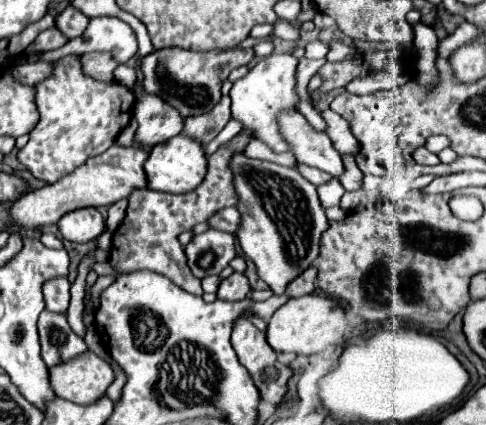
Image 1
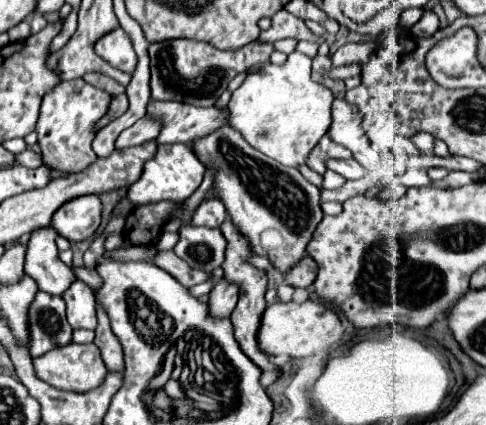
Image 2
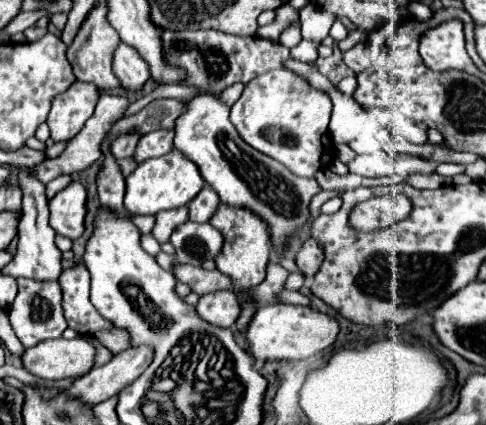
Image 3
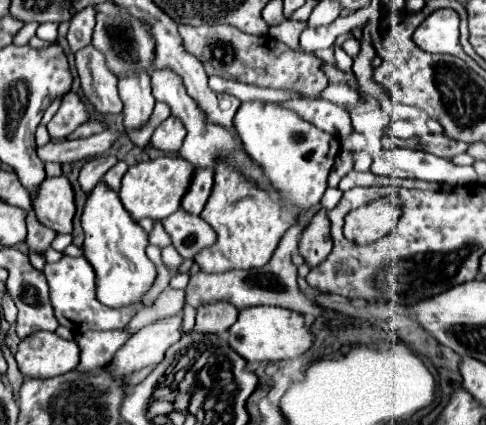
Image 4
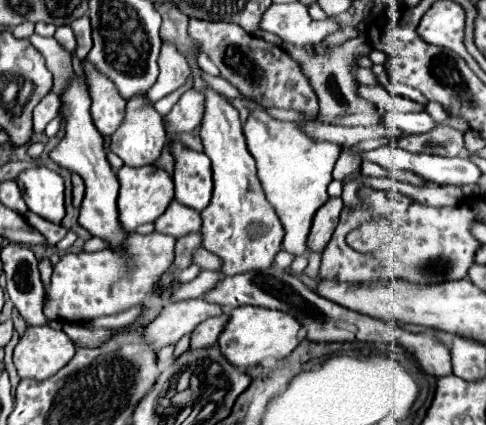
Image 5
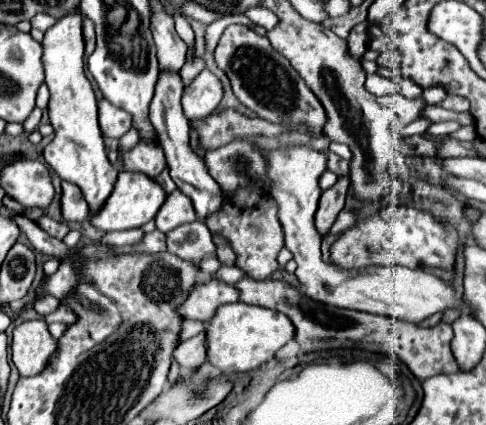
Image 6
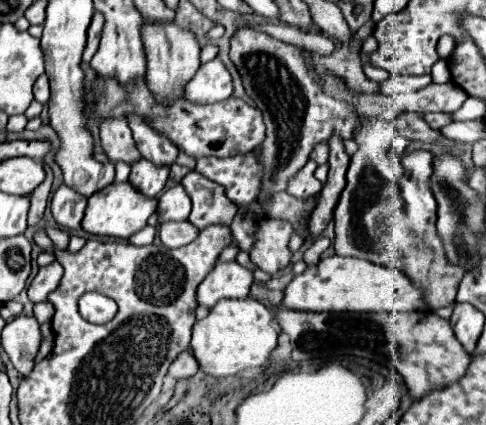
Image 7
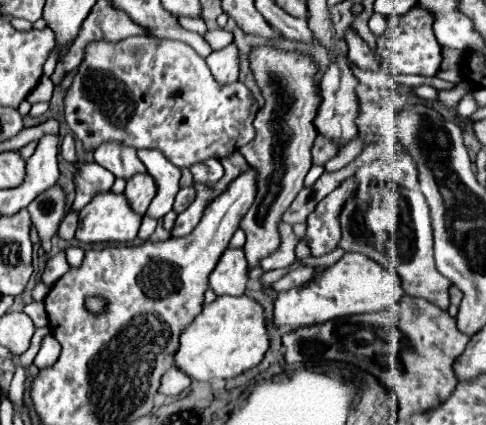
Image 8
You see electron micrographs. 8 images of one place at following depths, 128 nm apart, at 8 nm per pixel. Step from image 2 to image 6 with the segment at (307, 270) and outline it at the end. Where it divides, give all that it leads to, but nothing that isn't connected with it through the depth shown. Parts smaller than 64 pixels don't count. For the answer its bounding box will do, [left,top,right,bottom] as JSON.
[316,178,348,236]

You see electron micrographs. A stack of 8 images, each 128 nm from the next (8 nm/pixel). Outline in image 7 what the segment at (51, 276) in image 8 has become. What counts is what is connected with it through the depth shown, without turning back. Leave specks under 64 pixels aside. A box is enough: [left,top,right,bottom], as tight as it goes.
[46,228,70,250]

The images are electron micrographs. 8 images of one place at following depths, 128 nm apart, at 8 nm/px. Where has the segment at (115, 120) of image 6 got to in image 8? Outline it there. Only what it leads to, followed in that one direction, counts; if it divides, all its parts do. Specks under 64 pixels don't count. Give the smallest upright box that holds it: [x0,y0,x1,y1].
[94,142,144,178]

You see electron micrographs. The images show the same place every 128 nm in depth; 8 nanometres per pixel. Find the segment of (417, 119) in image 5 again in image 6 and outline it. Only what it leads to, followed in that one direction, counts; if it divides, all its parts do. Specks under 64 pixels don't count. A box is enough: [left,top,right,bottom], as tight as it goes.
[428,122,458,136]

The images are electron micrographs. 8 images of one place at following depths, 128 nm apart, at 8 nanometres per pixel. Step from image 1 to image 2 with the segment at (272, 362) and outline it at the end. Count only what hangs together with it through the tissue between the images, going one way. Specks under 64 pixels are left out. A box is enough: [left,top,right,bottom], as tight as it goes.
[220,220,280,374]

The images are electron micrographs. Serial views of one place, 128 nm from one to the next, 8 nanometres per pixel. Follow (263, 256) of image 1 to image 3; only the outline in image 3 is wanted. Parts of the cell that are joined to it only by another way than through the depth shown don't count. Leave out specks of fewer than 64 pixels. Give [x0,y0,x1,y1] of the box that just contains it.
[174,94,320,248]

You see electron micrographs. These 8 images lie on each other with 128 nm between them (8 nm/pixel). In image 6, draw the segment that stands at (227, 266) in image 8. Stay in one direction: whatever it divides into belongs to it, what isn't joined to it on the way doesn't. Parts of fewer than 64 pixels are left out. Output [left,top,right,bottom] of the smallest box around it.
[176,278,238,324]

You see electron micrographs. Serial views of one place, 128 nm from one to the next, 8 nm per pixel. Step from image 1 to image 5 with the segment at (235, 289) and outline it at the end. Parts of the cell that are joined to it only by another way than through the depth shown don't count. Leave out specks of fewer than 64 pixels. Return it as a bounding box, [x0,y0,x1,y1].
[190,314,228,348]

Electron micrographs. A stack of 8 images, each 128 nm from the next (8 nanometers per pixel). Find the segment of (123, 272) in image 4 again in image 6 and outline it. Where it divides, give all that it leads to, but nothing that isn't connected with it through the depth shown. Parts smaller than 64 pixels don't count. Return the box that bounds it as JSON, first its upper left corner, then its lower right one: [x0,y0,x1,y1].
[44,12,118,216]

